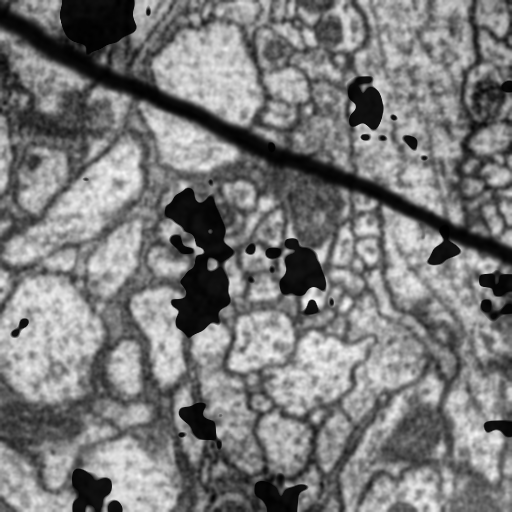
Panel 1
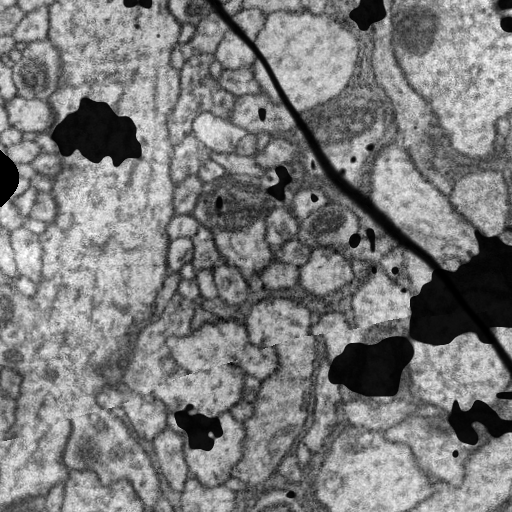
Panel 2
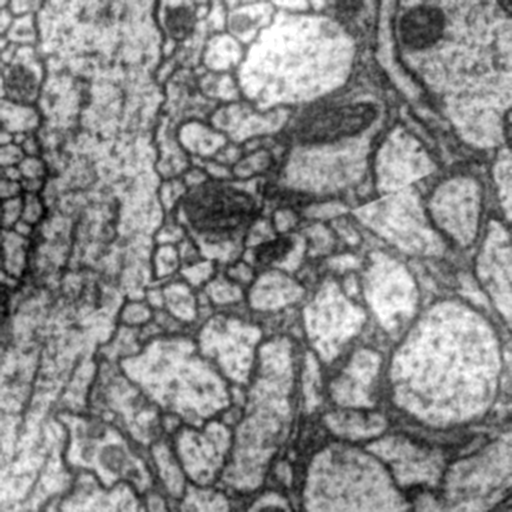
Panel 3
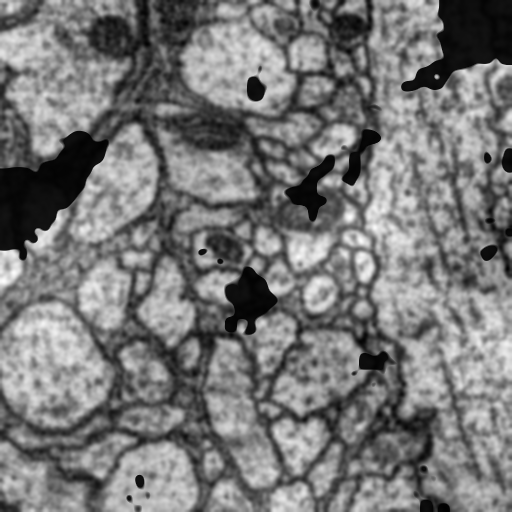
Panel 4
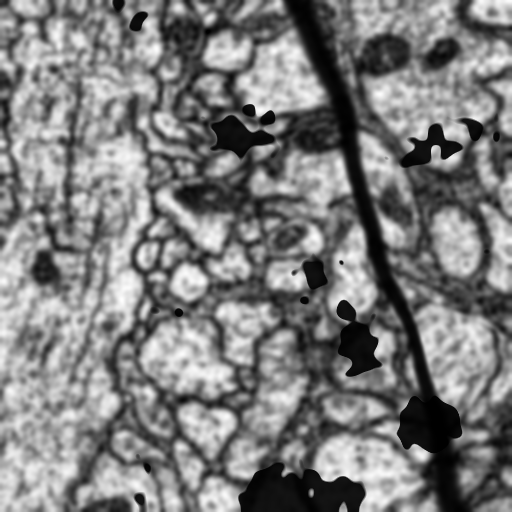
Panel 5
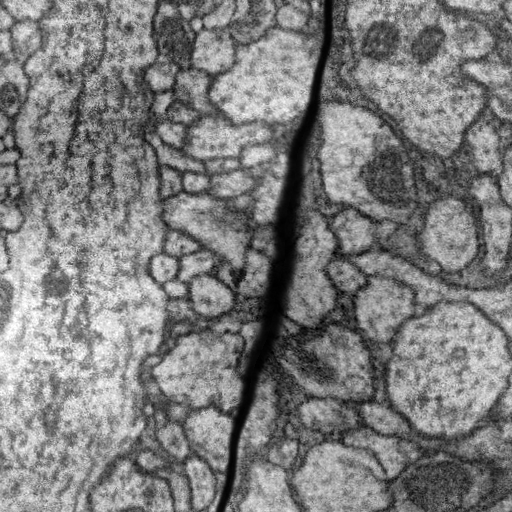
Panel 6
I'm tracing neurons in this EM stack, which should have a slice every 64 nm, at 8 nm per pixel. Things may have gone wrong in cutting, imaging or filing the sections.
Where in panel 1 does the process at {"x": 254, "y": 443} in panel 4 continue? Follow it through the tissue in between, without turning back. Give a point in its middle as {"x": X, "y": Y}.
{"x": 224, "y": 402}

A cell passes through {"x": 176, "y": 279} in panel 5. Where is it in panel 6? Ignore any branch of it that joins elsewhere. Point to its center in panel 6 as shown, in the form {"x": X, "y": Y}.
{"x": 210, "y": 298}

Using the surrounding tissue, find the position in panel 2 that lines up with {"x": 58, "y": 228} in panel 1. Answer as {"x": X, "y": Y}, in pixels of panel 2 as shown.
{"x": 470, "y": 245}

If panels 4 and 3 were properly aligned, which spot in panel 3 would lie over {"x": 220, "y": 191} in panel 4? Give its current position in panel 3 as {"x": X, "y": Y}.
{"x": 307, "y": 186}

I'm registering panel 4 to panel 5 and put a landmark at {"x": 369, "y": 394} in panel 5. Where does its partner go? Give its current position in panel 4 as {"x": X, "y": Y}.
{"x": 148, "y": 406}

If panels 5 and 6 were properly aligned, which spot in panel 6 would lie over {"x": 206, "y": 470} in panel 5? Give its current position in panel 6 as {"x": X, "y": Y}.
{"x": 216, "y": 483}

